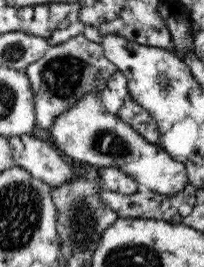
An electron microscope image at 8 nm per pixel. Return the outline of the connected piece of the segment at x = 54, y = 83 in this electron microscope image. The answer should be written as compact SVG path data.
M79 34L65 43L51 46L42 55L42 59L25 67L23 71L33 90L35 121L42 129L49 130L53 119L61 115L61 111L67 111L89 91L100 93L106 87L108 79L119 69L107 59L101 44L87 40L83 34Z

